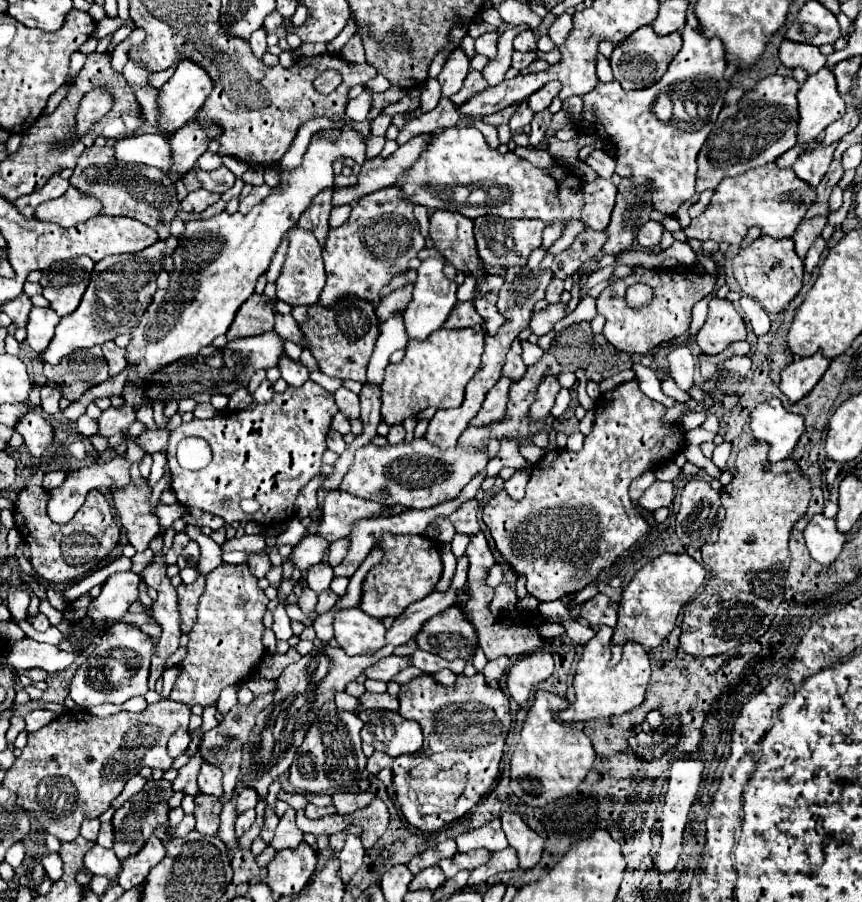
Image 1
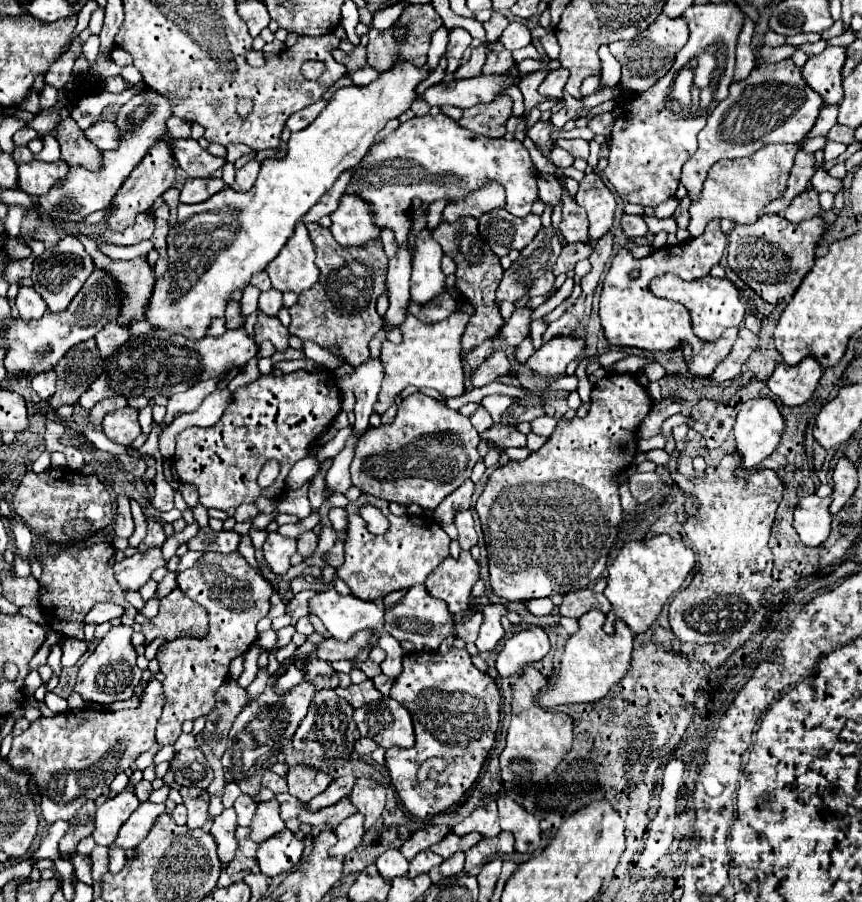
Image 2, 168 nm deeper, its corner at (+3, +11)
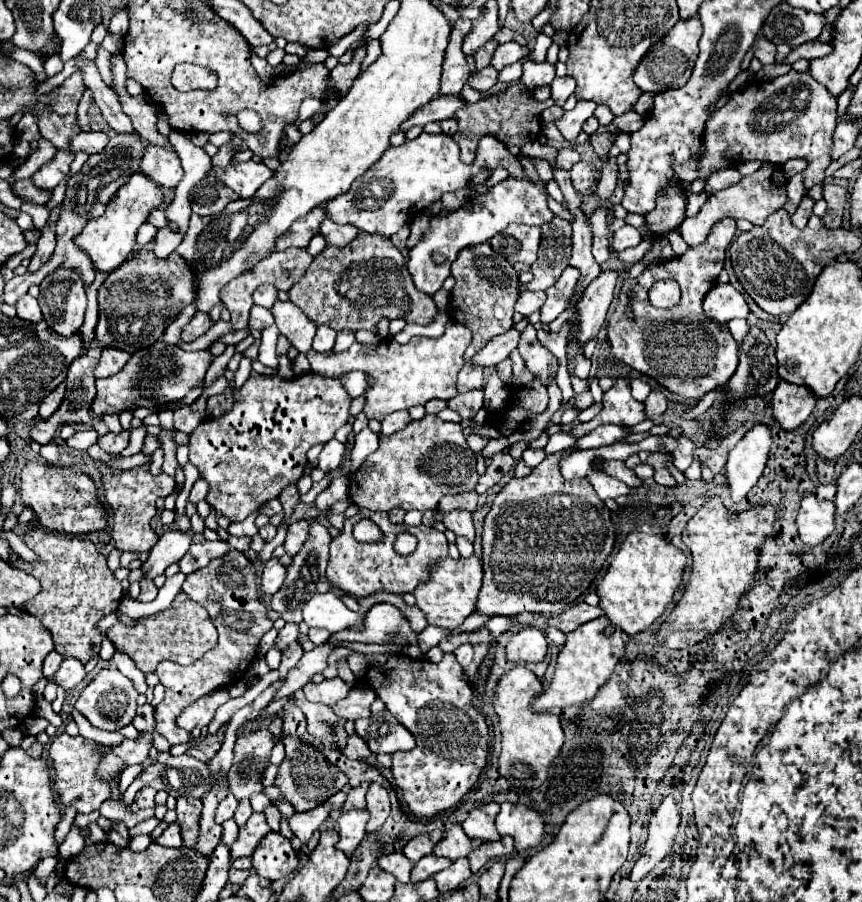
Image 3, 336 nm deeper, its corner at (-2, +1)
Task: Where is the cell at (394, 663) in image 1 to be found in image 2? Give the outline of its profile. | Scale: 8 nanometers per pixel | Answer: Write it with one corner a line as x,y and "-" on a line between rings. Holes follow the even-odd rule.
371,629
359,630
347,642
341,642
337,638
327,638
327,640
319,642
319,644
315,644
315,656
321,658
321,660
327,660
327,662
333,662
333,660
349,660
363,646
369,646
367,642
370,640
371,633

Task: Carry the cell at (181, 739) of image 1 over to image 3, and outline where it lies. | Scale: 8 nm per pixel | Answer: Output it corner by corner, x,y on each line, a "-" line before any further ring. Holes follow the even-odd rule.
230,550
224,558
212,560
206,568
196,570
186,576
186,582
182,586
182,592
186,592
194,602
204,606
218,630
218,646
206,652
200,660
196,660
190,666
182,666
176,662
160,662
156,668
156,676
166,686
164,700
156,706
156,732
162,734
170,744
186,744
190,742
190,732
178,730
174,726
174,718
190,706
190,702
196,702
198,698
218,690
232,686
234,680
240,680
246,668
252,664
258,652
260,638
272,628
272,620
266,616
268,608
262,602
258,594
258,574
254,564
238,550

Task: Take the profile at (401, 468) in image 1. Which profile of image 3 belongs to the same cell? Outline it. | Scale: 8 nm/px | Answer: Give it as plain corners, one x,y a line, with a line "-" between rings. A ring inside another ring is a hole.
426,414
422,420
412,420
404,430
392,436
380,436
378,450
372,452
366,458
366,462
352,474
352,484
356,484
356,488
350,488
350,500
358,508
368,508
368,510
390,512
394,508
402,508
406,512
408,510
424,512
438,508
440,498
446,494
460,494
466,490
474,490
478,478
480,474
476,472
476,458
466,442
462,424
444,422
434,414

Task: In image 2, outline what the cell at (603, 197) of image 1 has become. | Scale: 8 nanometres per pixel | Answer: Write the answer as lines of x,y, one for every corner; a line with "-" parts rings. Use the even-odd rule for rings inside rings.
595,172
585,174
585,178
579,182
579,192
575,194
575,200
579,206
587,210
589,236
593,242
611,230
615,198
613,192
603,184
599,174

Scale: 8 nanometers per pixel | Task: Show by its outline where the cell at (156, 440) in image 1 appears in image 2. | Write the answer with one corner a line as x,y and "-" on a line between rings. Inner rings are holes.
121,408
121,410
113,410
103,418
103,434
123,446
129,446
139,434
139,422
137,422
137,410
135,408

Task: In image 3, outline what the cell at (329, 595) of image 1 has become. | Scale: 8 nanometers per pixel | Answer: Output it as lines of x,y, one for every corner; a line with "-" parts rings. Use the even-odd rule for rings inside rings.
288,622
280,632
278,632
278,638
276,638
276,646
278,648
284,648
284,646
288,646
288,644
292,644
292,642
296,642
296,638
298,638
298,634
300,634
300,628
298,628
298,624
294,624
294,622

